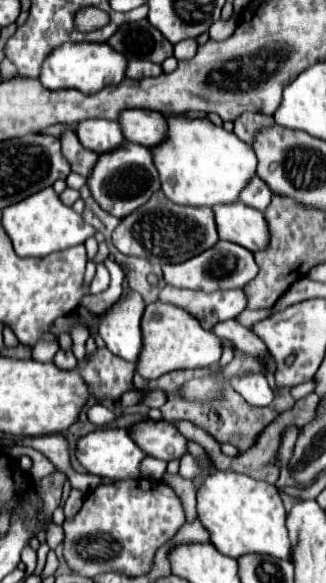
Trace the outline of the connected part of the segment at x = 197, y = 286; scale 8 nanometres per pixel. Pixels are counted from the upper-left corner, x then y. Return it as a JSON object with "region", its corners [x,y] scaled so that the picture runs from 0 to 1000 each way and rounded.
{"region":[[[672,412],[666,422],[647,429],[629,429],[623,436],[555,449],[555,453],[506,453],[500,456],[500,477],[512,487],[543,494],[592,494],[592,497],[702,497],[702,494],[745,494],[758,484],[770,484],[794,467],[794,456],[776,446],[776,436],[715,415]]]}

